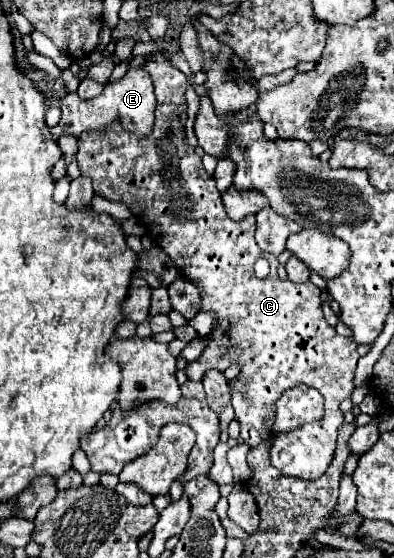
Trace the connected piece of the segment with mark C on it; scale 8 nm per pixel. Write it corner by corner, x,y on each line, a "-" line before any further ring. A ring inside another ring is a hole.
148,53
144,57
142,69
146,69
154,81
156,89
156,123
150,135
136,139
130,133
124,133
120,125
110,125
104,131
84,131
78,139
78,153
76,161
82,171
82,175
94,179
94,191
110,201
124,203
150,231
150,235
156,239
164,251
168,251
168,257
172,263
176,263
176,269
180,271
180,277
188,279
200,293
200,313
214,313
216,315
216,327
206,337
204,353
186,365
186,377
188,381
200,381
202,371
218,369
226,371
230,365
240,365
240,375
232,381
228,381
230,395
232,395
232,407
236,411
236,419
240,421
240,437
248,447
258,447
260,443
270,443
270,461
278,467
282,475
292,475
298,479
320,479
328,465
332,463
334,449
336,449
336,437
338,427
344,423
344,415
338,409
338,405
350,397
354,389
354,369
358,363
356,343
352,343
348,337
342,337
336,333
332,325
326,323
322,309
320,309
320,289
306,283
290,283
288,279
282,281
276,273
278,261
272,255
266,255
270,261
270,275
264,279
258,279
254,275
254,261
264,257
260,247
254,241
254,227
256,221
252,215
242,219
240,223
232,221
222,205
222,197
216,189
216,183
210,175
206,175
202,167
202,159
194,153
194,149
186,143
184,135
184,123
186,123
186,75
178,71
170,59
160,53
-
304,383
308,387
314,387
324,397
324,417
318,419
318,423
302,423
296,427
296,431
286,433
274,433
274,417
276,417
276,401
280,395
298,385

